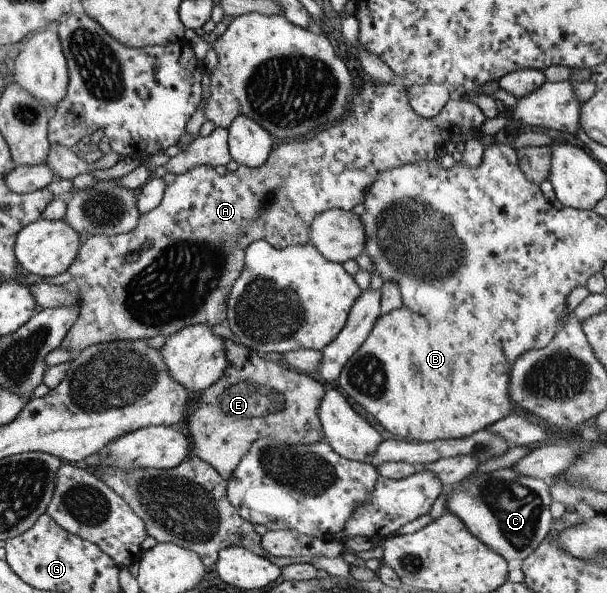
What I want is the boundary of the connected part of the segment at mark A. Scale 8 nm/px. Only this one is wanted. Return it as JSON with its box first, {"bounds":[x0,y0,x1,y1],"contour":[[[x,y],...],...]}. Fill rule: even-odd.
{"bounds":[59,81,485,354],"contour":[[[370,81],[358,82],[356,92],[349,98],[345,116],[341,117],[338,121],[333,121],[320,131],[317,130],[308,140],[289,139],[288,141],[276,142],[271,147],[269,156],[267,156],[265,162],[261,163],[261,166],[251,168],[239,165],[235,171],[229,171],[225,175],[220,176],[215,172],[213,167],[197,165],[182,175],[175,175],[172,184],[164,187],[164,193],[162,194],[159,204],[144,215],[140,214],[135,228],[132,228],[129,232],[121,233],[120,235],[110,237],[95,235],[81,240],[76,257],[66,268],[66,271],[71,274],[71,285],[77,289],[82,304],[77,320],[65,333],[59,347],[70,350],[73,354],[77,354],[85,347],[99,343],[134,341],[139,339],[145,341],[147,338],[153,336],[168,337],[170,334],[176,333],[181,327],[189,325],[212,327],[215,326],[215,324],[221,324],[221,322],[226,319],[227,295],[235,279],[241,272],[242,266],[244,265],[244,250],[249,244],[253,241],[262,240],[267,241],[267,244],[270,244],[274,249],[282,249],[286,246],[304,245],[309,240],[309,229],[312,225],[312,220],[318,214],[329,209],[351,211],[353,206],[363,204],[364,190],[375,182],[379,173],[401,165],[413,164],[419,161],[432,161],[437,158],[436,153],[442,143],[455,136],[455,134],[469,134],[478,131],[485,120],[485,115],[477,108],[477,105],[469,100],[465,100],[465,98],[461,100],[449,99],[435,116],[426,119],[419,116],[416,112],[413,112],[413,109],[409,106],[404,86],[392,84],[384,85],[381,83],[373,84]]]}

